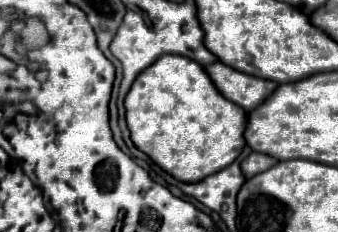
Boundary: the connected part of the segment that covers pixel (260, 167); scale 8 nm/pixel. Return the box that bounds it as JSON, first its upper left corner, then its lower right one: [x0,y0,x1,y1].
[240,153,278,179]

